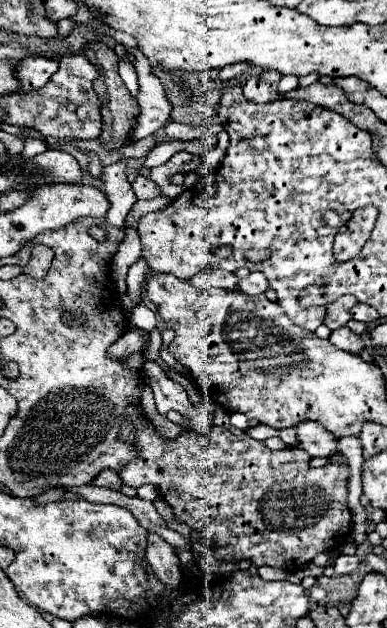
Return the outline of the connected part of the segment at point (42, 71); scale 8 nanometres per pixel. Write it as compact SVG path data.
M26 57L18 65L18 79L22 85L22 93L42 89L50 77L58 71L58 61L50 61L44 57Z

